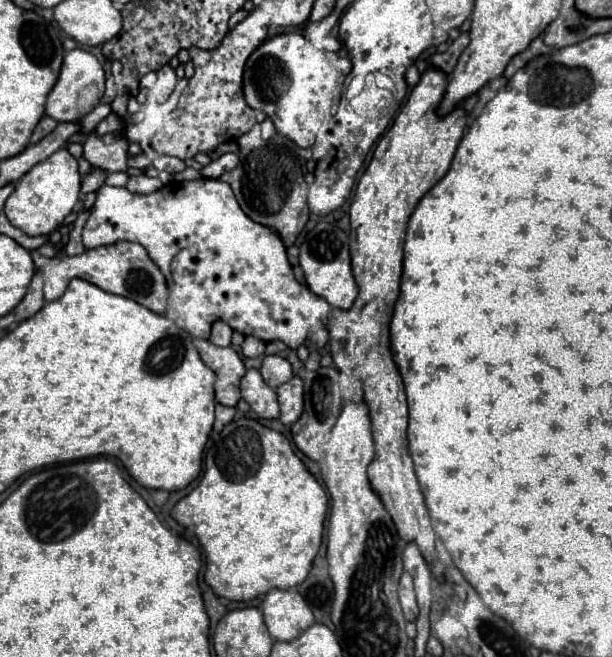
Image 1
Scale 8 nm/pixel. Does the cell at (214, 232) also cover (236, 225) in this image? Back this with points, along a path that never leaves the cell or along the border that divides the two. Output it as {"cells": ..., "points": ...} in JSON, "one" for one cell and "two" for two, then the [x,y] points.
{"cells":"one","points":[[227,228]]}

